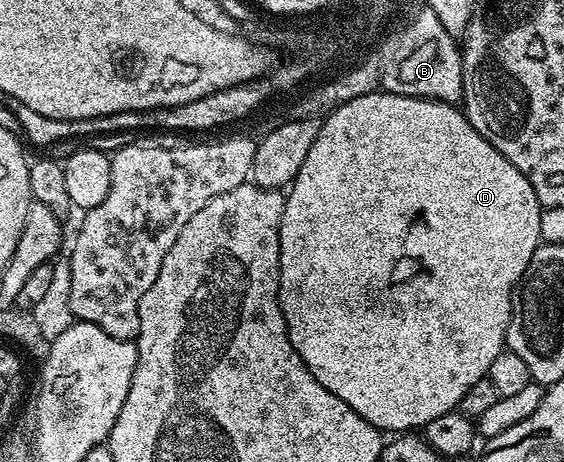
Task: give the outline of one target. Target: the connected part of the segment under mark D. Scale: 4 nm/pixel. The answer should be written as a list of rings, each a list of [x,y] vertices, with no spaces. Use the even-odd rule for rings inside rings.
[[[376,91],[361,95],[359,98],[345,103],[339,109],[328,112],[322,118],[317,139],[313,139],[313,147],[309,147],[309,155],[305,155],[305,163],[301,163],[301,171],[297,171],[295,180],[291,182],[286,190],[283,214],[281,215],[281,231],[279,232],[279,306],[287,324],[287,334],[297,351],[297,355],[301,355],[301,359],[305,363],[305,367],[309,367],[313,379],[317,379],[317,383],[321,383],[321,387],[325,387],[325,391],[337,395],[337,399],[341,399],[341,403],[349,403],[349,407],[353,407],[353,411],[357,411],[357,415],[361,415],[361,419],[365,419],[384,434],[403,435],[408,431],[422,430],[424,425],[428,425],[433,419],[437,419],[437,415],[445,415],[452,412],[458,406],[459,400],[465,395],[465,391],[469,391],[469,387],[473,387],[473,383],[477,383],[477,379],[486,377],[489,371],[489,363],[493,363],[493,359],[497,359],[497,355],[503,352],[507,339],[509,319],[511,318],[511,303],[515,296],[515,286],[519,284],[525,267],[529,267],[529,259],[533,259],[533,251],[541,244],[542,214],[543,209],[539,204],[537,195],[533,191],[533,187],[529,183],[529,179],[525,179],[525,175],[521,175],[521,171],[517,171],[517,167],[513,167],[513,163],[509,163],[509,159],[505,159],[505,155],[501,155],[501,151],[497,151],[497,147],[489,144],[471,126],[467,114],[463,112],[462,108],[447,105],[443,101],[430,101],[420,97],[406,97],[396,93]]]

